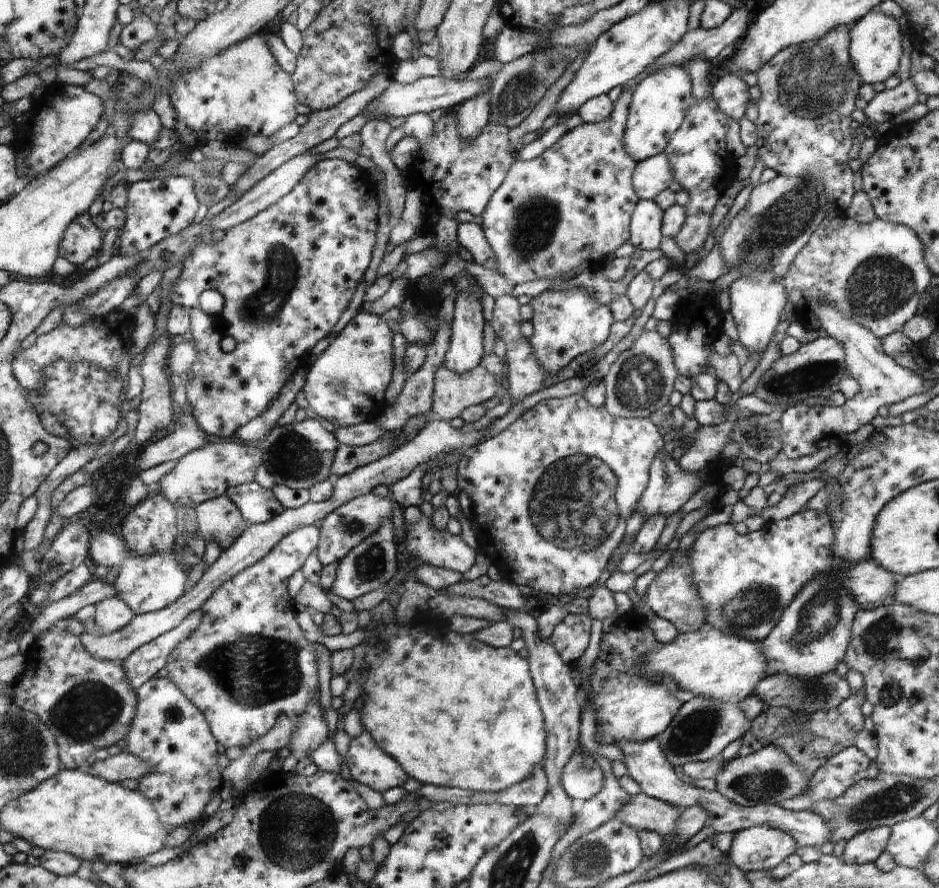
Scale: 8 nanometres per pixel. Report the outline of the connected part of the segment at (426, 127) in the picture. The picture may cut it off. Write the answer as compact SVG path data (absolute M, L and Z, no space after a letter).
M428 112L412 114L400 127L392 128L385 142L386 150L394 153L396 143L406 136L414 136L420 144L430 142L430 138L434 136L434 122Z

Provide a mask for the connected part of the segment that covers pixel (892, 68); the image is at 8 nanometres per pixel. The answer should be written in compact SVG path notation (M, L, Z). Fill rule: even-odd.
M878 5L850 28L850 55L864 84L872 85L884 82L888 76L894 76L898 72L900 58L902 58L902 32L900 32L901 24L898 24L898 21L892 16L886 16Z

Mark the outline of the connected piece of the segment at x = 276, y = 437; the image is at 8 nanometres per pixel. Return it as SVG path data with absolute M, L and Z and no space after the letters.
M315 417L302 422L274 427L256 447L261 450L262 464L272 475L276 485L286 485L297 490L309 489L314 484L330 477L330 469L336 456L339 442L333 433L322 426Z

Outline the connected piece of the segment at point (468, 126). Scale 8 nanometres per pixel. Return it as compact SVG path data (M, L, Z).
M490 88L482 94L478 94L476 98L462 102L455 109L463 138L474 140L476 134L488 124L490 116L489 90Z

